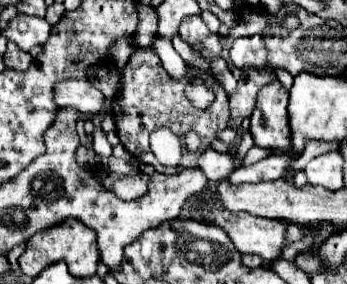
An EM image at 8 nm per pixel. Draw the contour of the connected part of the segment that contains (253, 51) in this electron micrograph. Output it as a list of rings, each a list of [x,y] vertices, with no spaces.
[[[254,34],[250,38],[234,40],[230,48],[230,60],[236,68],[256,68],[264,70],[268,66],[268,50],[264,44],[264,34]]]

